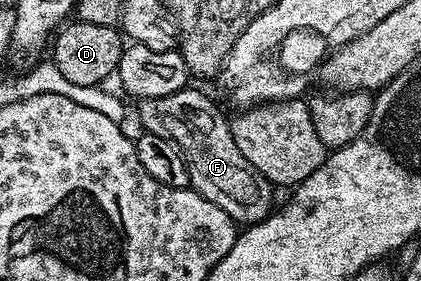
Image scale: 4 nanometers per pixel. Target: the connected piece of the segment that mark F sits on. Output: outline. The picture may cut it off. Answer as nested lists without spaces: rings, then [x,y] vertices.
[[[185,88],[170,96],[139,99],[137,106],[140,107],[137,108],[136,114],[140,117],[141,124],[144,125],[143,129],[149,134],[166,136],[174,144],[178,144],[188,169],[188,186],[206,200],[210,200],[210,204],[218,204],[218,208],[222,208],[222,212],[229,214],[233,222],[237,224],[261,222],[274,209],[272,183],[266,180],[266,176],[262,172],[258,172],[258,168],[254,168],[254,164],[250,164],[250,160],[246,160],[246,156],[242,156],[238,144],[234,144],[229,119],[227,117],[224,119],[223,112],[202,91],[192,89]]]

